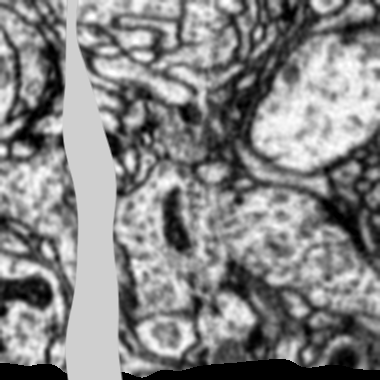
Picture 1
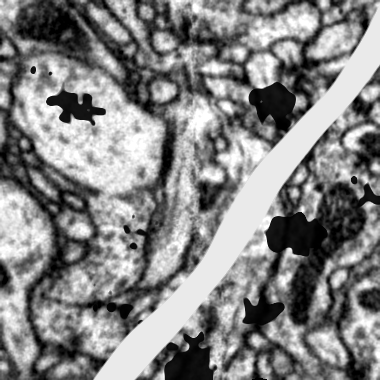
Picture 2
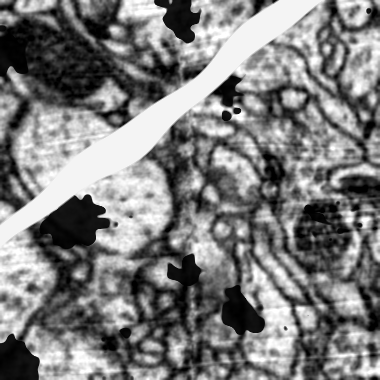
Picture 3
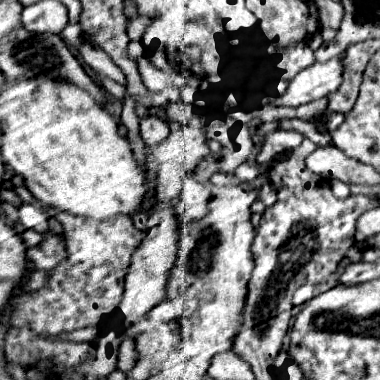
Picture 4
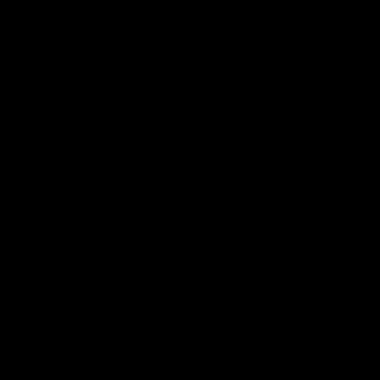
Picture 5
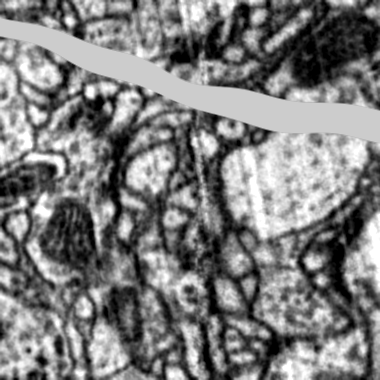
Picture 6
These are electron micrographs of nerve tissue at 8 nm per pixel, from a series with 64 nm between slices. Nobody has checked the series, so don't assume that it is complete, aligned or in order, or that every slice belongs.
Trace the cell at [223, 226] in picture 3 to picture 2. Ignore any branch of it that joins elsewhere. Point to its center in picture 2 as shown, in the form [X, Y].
[211, 175]

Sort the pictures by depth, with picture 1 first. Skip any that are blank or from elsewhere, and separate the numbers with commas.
1, 4, 2, 6, 3

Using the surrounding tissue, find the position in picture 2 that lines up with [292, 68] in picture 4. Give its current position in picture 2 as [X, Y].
[301, 30]

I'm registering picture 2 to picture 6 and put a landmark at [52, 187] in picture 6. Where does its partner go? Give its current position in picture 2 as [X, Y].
[361, 159]

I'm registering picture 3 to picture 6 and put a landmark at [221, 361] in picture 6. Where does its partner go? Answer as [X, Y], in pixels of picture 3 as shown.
[168, 366]

